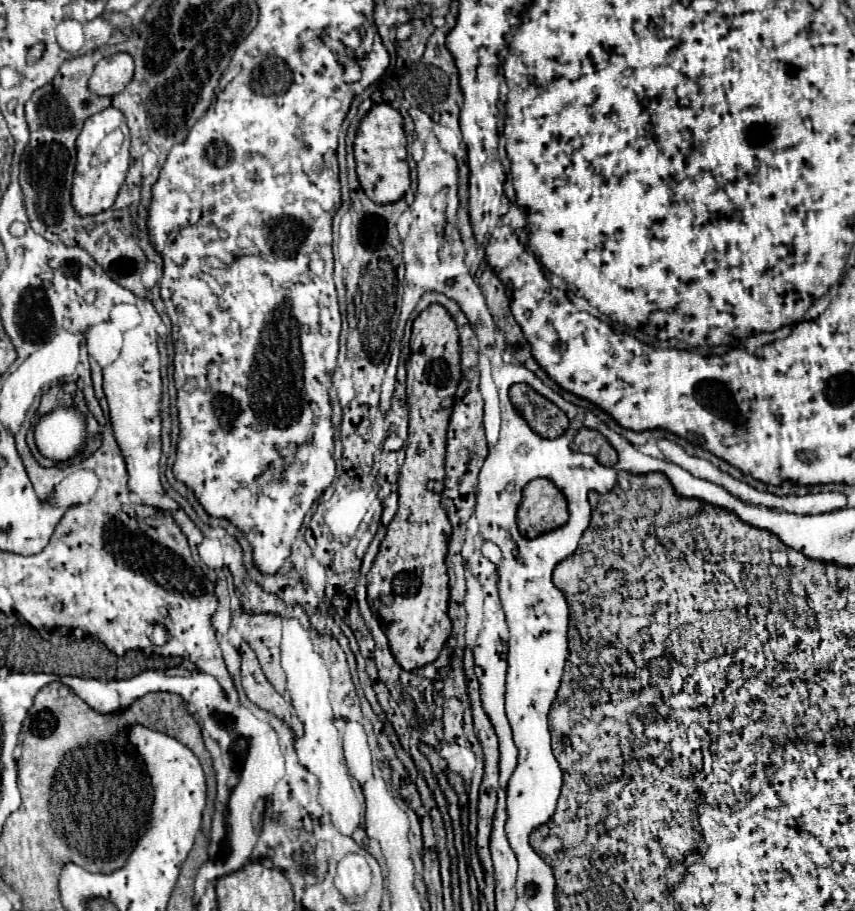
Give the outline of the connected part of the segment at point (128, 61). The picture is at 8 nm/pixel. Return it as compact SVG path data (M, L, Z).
M127 52L113 54L109 58L103 58L89 78L89 88L99 96L113 96L119 94L133 78L133 58Z

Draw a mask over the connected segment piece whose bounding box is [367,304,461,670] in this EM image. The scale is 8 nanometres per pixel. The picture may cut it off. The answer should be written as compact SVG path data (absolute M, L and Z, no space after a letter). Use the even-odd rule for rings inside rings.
M439 304L429 306L413 320L411 332L411 358L407 360L407 406L409 406L409 438L407 438L407 458L399 472L399 510L391 524L387 526L387 536L381 542L379 554L371 570L367 572L367 598L373 614L385 628L389 638L391 652L395 660L401 664L403 670L417 670L429 662L435 662L441 654L445 642L451 636L453 624L447 614L449 606L449 578L445 570L445 556L447 556L447 542L451 536L451 522L447 512L441 504L441 490L445 478L445 434L451 410L443 410L439 404L443 398L453 396L457 384L461 380L459 370L459 334L453 318L447 310ZM437 480L439 492L427 490L427 482ZM381 594L391 594L393 604L385 606L381 602Z

